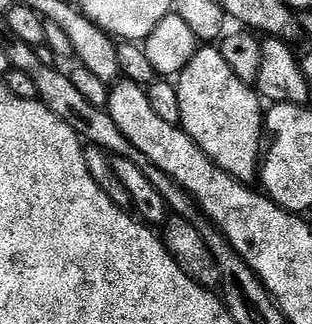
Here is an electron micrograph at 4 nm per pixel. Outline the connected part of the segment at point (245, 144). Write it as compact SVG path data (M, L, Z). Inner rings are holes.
M211 44L204 45L193 56L193 60L185 64L185 68L177 75L177 89L181 104L179 120L183 131L199 145L205 156L209 156L209 160L213 160L217 168L229 172L229 176L239 182L254 183L261 165L261 147L265 142L265 106L260 95L248 83L233 76L233 68L225 64L223 53Z

